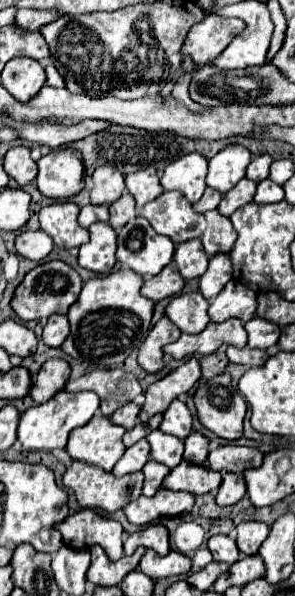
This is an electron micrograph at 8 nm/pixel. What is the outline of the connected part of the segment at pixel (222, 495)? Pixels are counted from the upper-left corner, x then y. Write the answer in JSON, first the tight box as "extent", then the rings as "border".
{"extent":[217,473,245,505],"border":[[[225,473],[217,491],[217,505],[233,505],[245,495],[245,479],[237,473]]]}

